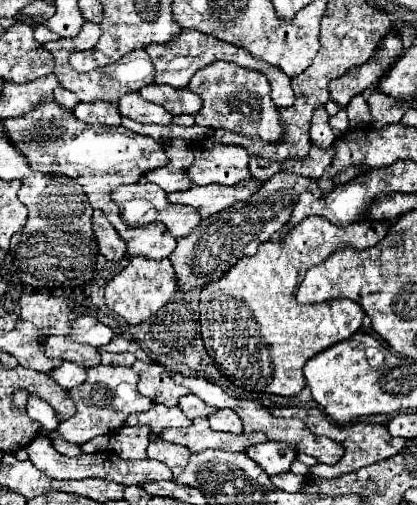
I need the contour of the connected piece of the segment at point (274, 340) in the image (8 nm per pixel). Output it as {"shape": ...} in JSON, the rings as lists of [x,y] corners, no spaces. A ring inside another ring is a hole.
{"shape":[[[309,217],[279,241],[267,241],[255,255],[239,259],[219,281],[205,285],[201,291],[201,333],[209,355],[217,361],[221,359],[229,363],[227,369],[233,369],[235,351],[245,351],[247,359],[249,353],[257,351],[263,351],[265,357],[267,351],[267,361],[269,357],[273,359],[273,379],[265,383],[265,393],[285,397],[297,395],[303,389],[303,365],[327,347],[351,337],[365,317],[361,305],[349,299],[315,305],[297,303],[295,291],[305,271],[325,261],[339,245],[351,245],[355,249],[377,245],[387,235],[387,229],[385,223],[371,219],[339,227],[321,217]],[[211,333],[215,333],[217,341],[207,341],[213,337]]]}

